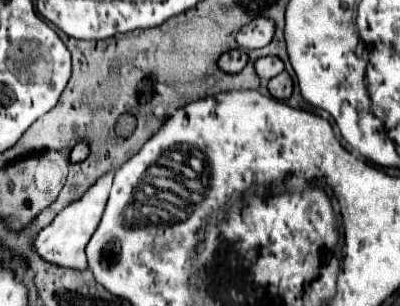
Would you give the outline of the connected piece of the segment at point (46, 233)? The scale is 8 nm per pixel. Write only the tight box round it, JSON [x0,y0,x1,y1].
[34,173,114,269]

